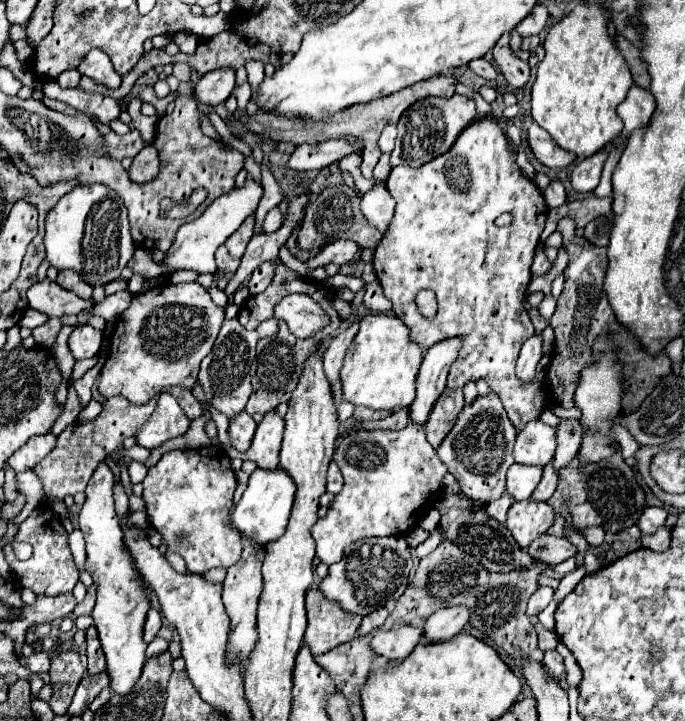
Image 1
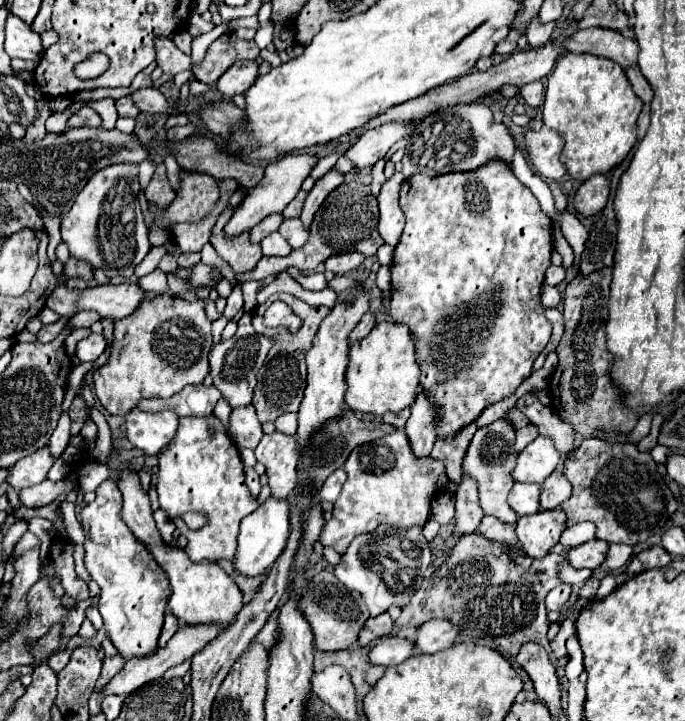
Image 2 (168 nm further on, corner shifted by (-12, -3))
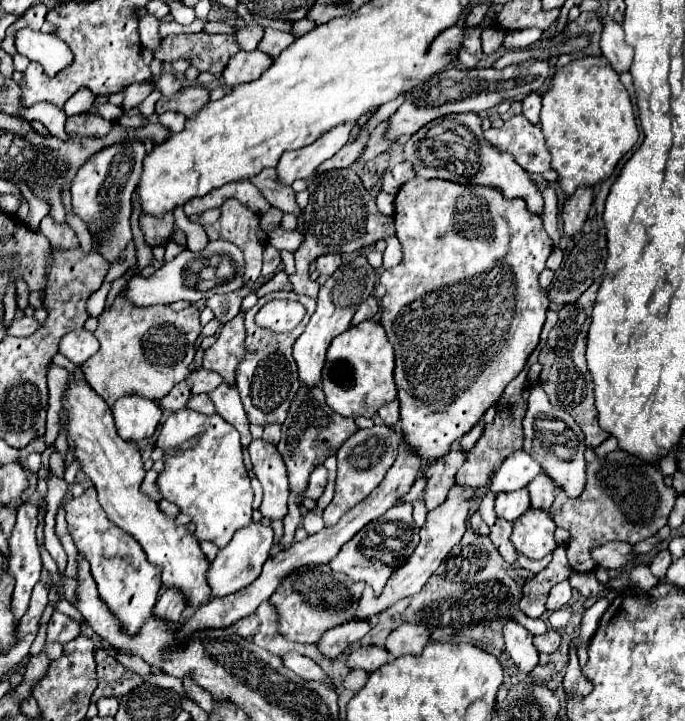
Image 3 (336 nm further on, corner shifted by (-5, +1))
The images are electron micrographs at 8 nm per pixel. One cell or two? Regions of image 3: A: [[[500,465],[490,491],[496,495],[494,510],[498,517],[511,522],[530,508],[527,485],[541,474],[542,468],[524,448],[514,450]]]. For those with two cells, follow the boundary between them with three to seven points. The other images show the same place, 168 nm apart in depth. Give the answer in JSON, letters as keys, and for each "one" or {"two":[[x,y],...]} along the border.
{"A":{"two":[[526,487],[520,487],[511,491],[501,491],[495,494]]}}

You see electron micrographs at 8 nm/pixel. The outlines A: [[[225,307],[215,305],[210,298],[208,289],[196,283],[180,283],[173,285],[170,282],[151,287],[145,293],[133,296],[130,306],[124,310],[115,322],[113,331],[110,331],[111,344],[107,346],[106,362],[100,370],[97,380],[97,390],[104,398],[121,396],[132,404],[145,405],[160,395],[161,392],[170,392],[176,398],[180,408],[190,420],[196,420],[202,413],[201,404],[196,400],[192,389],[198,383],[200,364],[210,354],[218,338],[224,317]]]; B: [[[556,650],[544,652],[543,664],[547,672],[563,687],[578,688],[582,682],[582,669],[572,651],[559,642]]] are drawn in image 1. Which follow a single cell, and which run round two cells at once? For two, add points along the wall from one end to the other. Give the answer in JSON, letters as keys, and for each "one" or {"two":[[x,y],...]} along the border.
{"A":{"two":[[163,390],[166,387],[178,385],[191,391]]},"B":{"two":[[556,650],[563,659],[566,686]]}}

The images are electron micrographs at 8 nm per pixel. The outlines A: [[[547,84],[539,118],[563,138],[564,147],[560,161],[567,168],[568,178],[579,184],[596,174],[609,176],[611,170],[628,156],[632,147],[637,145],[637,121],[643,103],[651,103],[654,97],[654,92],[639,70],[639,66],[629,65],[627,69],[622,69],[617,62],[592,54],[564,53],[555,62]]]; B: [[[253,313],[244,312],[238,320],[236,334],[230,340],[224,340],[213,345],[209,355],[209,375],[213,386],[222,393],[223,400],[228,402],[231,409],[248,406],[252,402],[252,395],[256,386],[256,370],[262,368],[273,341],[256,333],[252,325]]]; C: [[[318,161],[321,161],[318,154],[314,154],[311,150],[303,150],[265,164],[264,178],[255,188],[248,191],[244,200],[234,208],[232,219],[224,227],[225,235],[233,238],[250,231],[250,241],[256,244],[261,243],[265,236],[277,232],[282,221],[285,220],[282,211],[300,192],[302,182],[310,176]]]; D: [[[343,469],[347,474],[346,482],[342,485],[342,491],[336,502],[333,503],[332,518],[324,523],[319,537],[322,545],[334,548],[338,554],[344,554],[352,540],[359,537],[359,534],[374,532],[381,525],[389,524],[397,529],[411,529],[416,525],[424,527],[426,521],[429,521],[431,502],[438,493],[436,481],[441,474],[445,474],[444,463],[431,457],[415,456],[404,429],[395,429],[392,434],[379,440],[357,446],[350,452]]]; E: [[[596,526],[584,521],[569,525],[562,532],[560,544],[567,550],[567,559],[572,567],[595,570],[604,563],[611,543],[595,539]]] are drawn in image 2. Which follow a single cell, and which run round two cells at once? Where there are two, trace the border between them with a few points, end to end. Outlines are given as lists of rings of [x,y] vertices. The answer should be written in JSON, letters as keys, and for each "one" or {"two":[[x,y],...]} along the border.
{"A":{"two":[[624,69],[625,77],[643,102]]},"B":"one","C":{"two":[[280,213],[269,213],[250,230]]},"D":"one","E":{"two":[[594,539],[571,547],[567,551]]}}

